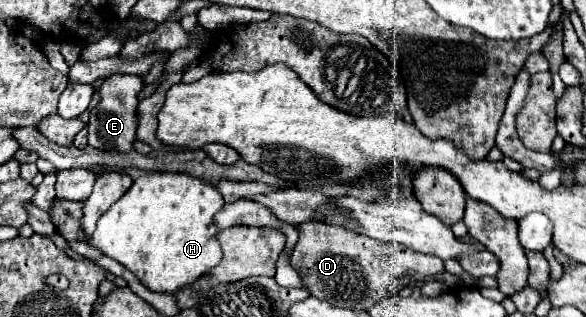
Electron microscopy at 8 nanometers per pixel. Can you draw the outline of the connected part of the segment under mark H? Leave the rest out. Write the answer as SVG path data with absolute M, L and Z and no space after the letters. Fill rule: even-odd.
M182 172L146 174L144 178L136 178L132 188L128 188L128 192L116 204L112 204L104 216L100 216L92 234L92 246L132 270L146 288L154 292L176 292L178 288L192 284L220 262L222 252L214 238L218 228L214 226L212 218L222 206L224 198L204 178L192 178Z

